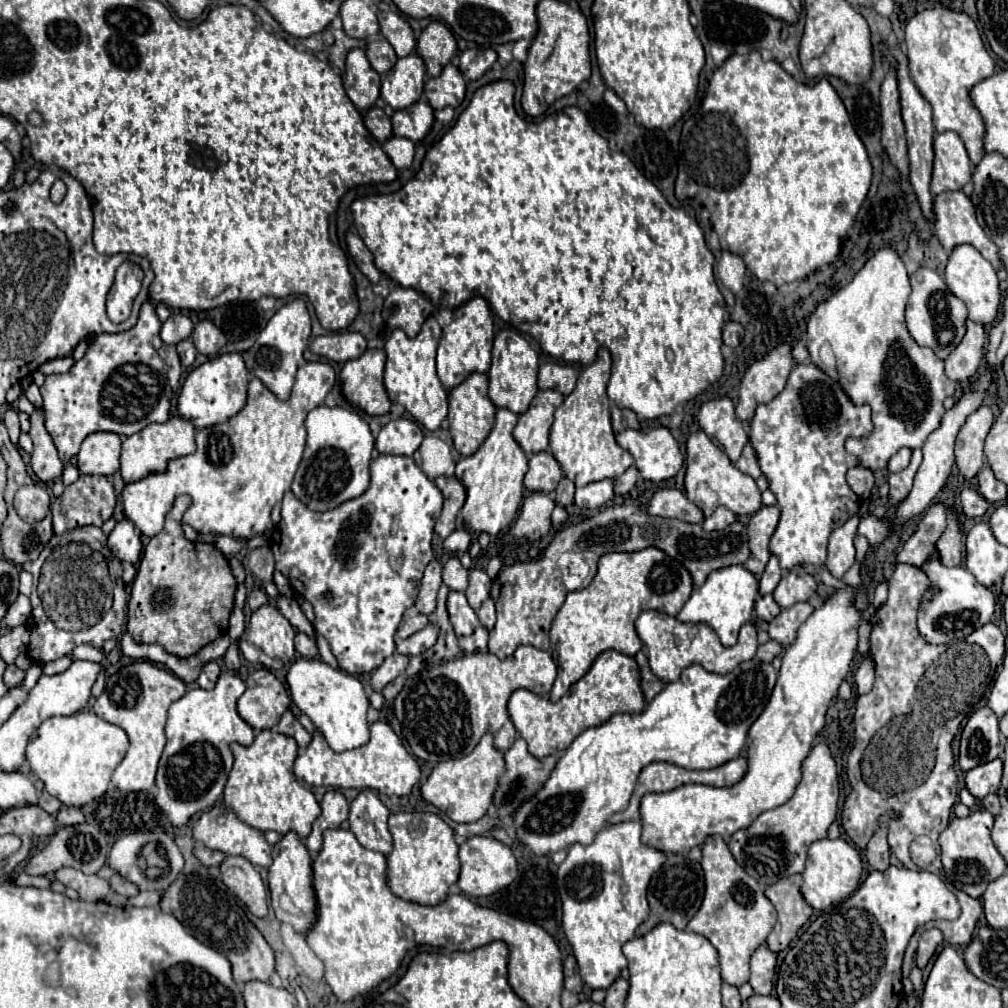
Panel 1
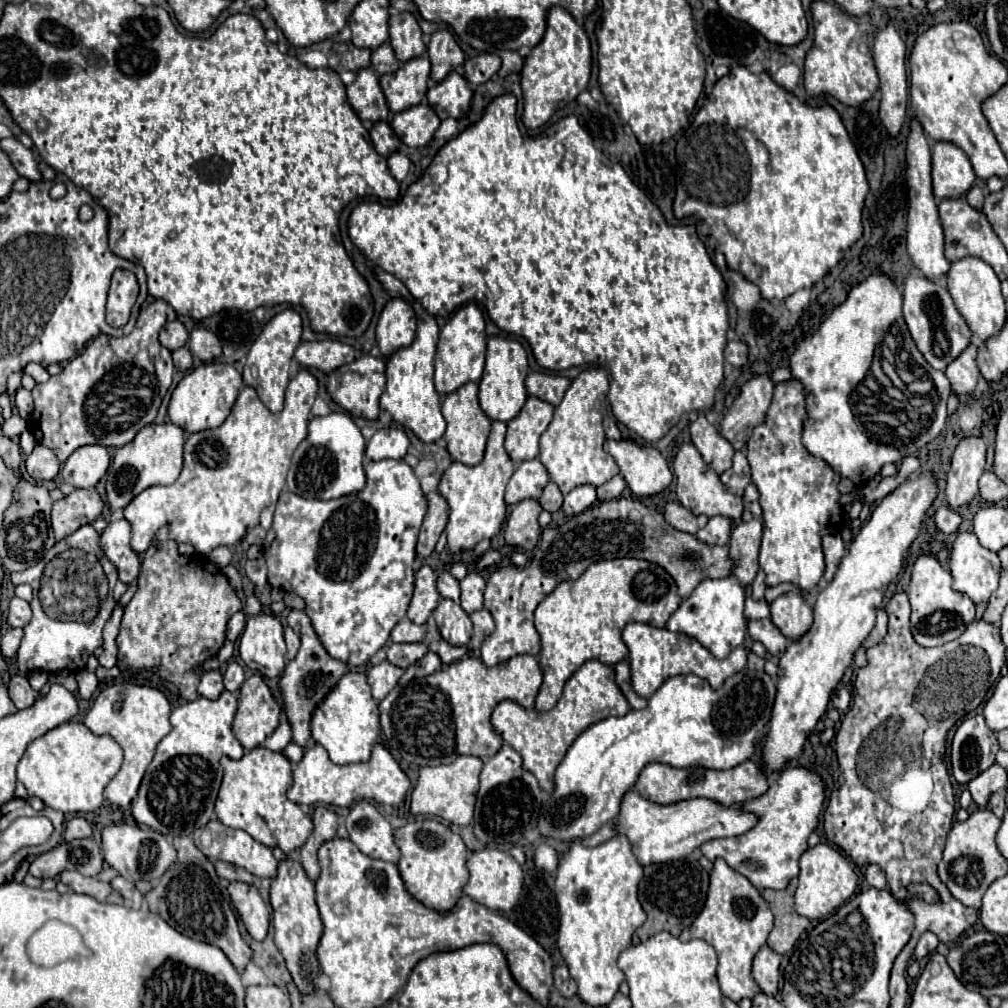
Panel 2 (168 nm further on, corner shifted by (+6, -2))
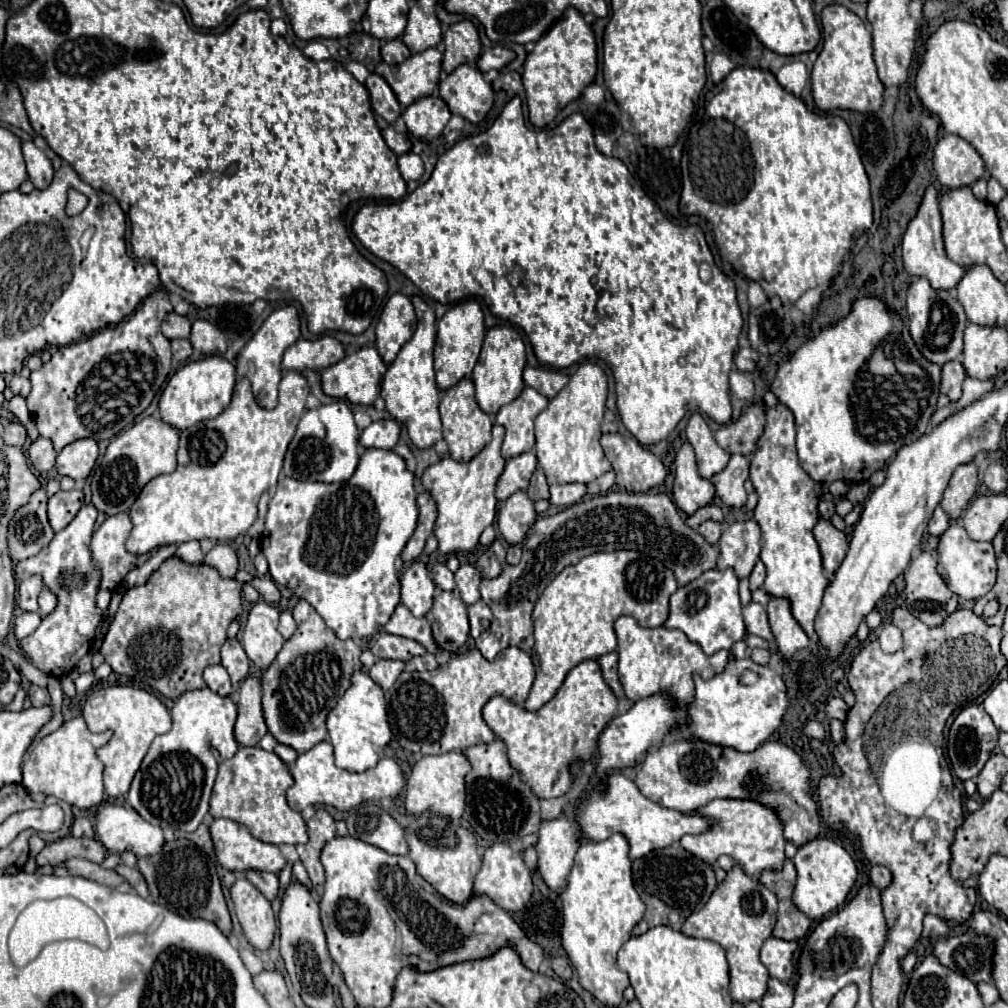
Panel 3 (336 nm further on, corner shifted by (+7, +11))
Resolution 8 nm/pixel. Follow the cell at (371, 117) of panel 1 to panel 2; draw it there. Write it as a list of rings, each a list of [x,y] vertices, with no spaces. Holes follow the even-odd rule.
[[[377,122],[371,130],[371,140],[375,150],[381,156],[391,156],[393,152],[397,152],[401,148],[399,138],[395,138],[395,132],[391,130],[391,126],[387,122]]]

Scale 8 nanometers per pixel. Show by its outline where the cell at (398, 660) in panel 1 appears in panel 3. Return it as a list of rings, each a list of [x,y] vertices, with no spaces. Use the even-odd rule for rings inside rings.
[[[378,659],[370,669],[370,677],[374,679],[374,683],[378,683],[382,689],[390,689],[390,685],[394,685],[394,681],[398,679],[398,675],[402,673],[404,663],[402,661],[392,661],[392,659]]]

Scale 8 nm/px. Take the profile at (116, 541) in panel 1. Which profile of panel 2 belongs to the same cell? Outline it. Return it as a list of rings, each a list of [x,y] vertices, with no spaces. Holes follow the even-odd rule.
[[[121,518],[109,522],[109,526],[101,534],[101,548],[105,556],[113,562],[119,572],[119,580],[123,584],[131,584],[139,576],[139,558],[129,546],[131,540],[131,524]]]

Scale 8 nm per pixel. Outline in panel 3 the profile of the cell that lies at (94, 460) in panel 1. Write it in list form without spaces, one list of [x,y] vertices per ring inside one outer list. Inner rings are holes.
[[[78,439],[60,451],[56,459],[56,469],[60,475],[68,475],[74,481],[84,481],[92,471],[96,459],[98,459],[98,441]]]

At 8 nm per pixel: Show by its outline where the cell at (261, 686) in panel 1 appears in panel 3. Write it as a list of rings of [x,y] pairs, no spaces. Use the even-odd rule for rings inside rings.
[[[248,675],[240,685],[238,719],[234,725],[234,737],[240,745],[258,745],[268,733],[262,711],[262,687],[254,675]]]

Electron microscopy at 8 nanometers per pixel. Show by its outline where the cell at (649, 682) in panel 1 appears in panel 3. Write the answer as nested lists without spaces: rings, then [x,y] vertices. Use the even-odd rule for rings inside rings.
[[[612,651],[608,655],[602,655],[598,659],[598,663],[602,667],[602,675],[604,675],[606,683],[610,685],[610,689],[616,693],[616,697],[620,701],[620,713],[624,713],[626,709],[630,709],[630,701],[628,701],[628,697],[626,697],[626,693],[622,689],[620,679],[618,679],[618,653]]]

